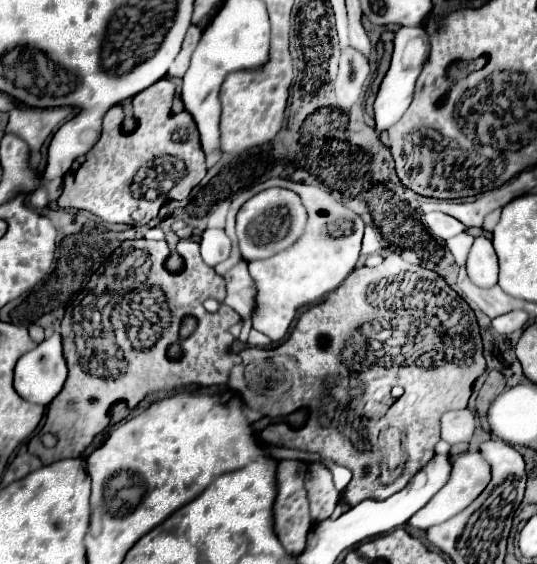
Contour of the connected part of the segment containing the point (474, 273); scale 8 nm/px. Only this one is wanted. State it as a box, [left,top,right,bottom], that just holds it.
[467,237,497,287]

